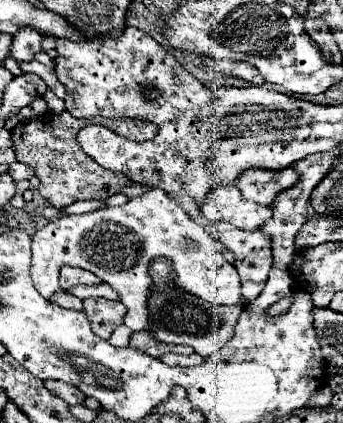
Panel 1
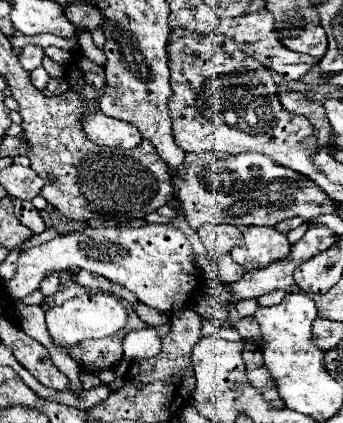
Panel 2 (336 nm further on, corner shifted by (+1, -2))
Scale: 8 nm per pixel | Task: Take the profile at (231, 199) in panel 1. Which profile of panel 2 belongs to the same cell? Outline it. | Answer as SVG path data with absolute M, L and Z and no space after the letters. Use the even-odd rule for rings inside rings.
M248 226L242 228L244 246L232 250L232 260L250 268L266 268L272 262L284 260L290 254L290 242L286 234L278 232L276 228L262 228L262 226Z

